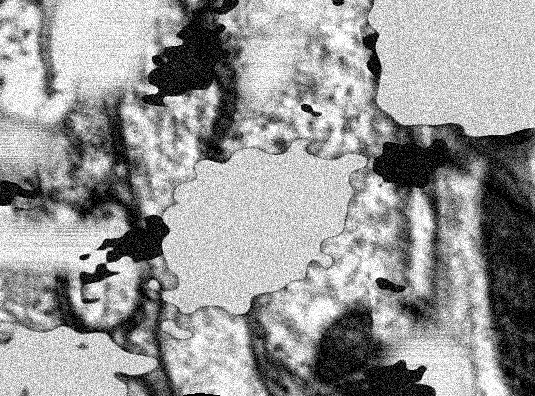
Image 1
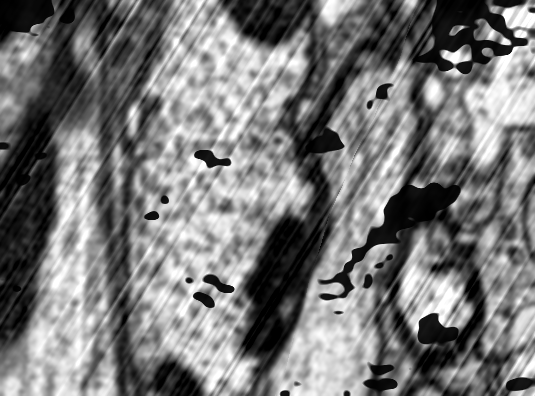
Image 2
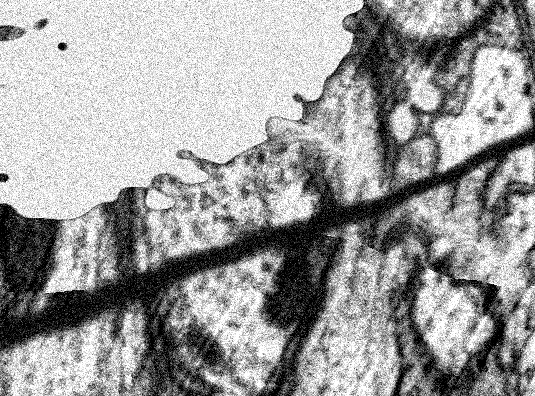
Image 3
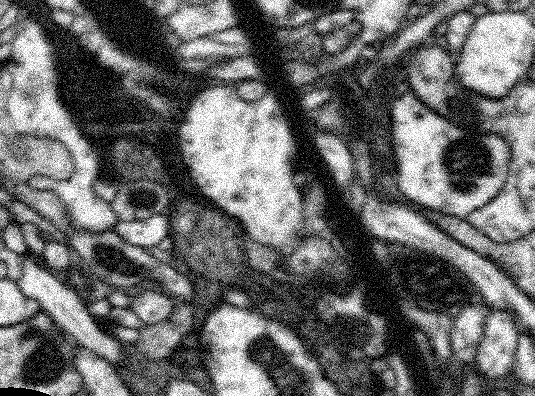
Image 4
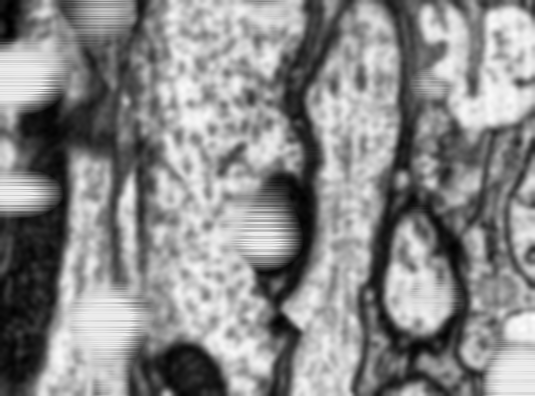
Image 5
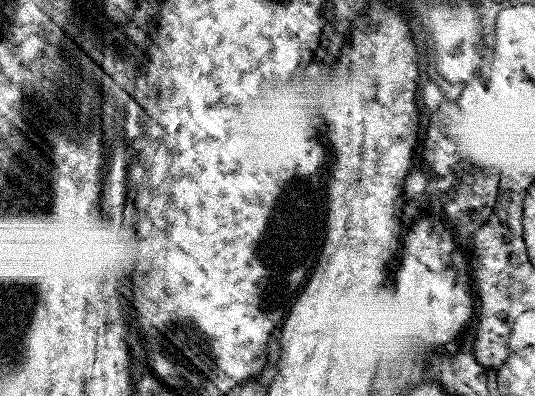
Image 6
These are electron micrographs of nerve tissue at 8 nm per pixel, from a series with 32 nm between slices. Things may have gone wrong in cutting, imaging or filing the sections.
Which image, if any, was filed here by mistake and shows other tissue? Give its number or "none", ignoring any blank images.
4

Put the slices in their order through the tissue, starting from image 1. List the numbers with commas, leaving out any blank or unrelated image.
1, 5, 6, 2, 3

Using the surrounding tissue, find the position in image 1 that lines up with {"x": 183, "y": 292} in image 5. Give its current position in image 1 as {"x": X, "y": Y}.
{"x": 359, "y": 261}

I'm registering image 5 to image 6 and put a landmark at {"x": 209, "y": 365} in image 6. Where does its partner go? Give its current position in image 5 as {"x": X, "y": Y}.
{"x": 215, "y": 395}

